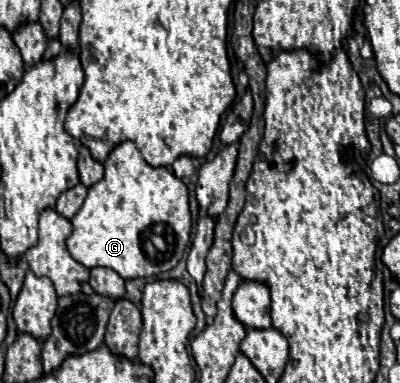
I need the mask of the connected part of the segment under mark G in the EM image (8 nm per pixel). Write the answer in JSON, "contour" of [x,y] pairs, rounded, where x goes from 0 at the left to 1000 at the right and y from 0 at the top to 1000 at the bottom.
{"contour":[[[303,371],[263,418],[263,460],[223,491],[203,548],[183,564],[183,611],[168,621],[168,653],[213,700],[278,700],[308,731],[383,726],[423,710],[458,674],[478,611],[478,554],[468,486],[418,439],[378,439],[333,371]]]}

